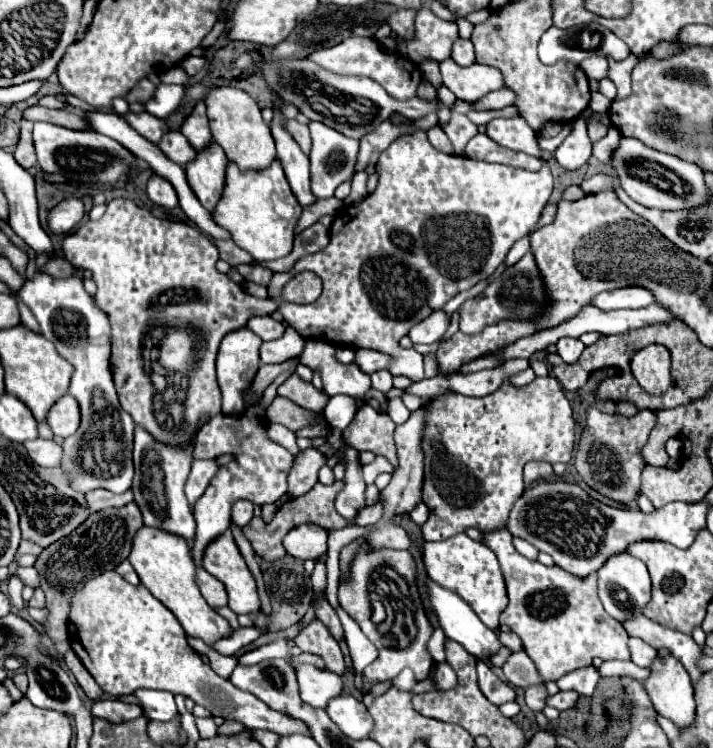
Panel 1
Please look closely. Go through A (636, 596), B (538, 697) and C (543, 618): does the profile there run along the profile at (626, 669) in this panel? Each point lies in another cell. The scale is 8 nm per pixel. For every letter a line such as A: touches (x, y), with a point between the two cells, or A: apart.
A: apart
B: apart
C: touches (617, 659)

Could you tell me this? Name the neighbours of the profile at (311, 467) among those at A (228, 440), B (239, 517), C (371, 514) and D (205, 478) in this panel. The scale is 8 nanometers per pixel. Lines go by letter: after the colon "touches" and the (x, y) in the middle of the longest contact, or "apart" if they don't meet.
A: touches (287, 474)
B: apart
C: apart
D: apart

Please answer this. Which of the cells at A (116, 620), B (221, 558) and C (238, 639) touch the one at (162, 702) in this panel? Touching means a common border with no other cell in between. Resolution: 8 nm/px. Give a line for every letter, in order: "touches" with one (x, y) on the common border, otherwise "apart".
A: touches (155, 689)
B: apart
C: apart

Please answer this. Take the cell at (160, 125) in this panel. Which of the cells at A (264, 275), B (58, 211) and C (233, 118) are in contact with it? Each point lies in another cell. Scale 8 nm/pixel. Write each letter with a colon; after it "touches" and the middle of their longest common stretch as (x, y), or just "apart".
A: apart
B: apart
C: apart

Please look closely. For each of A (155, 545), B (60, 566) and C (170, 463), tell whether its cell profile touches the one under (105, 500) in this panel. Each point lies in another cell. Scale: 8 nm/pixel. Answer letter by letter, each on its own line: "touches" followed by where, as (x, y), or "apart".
A: apart
B: touches (112, 507)
C: touches (133, 493)

